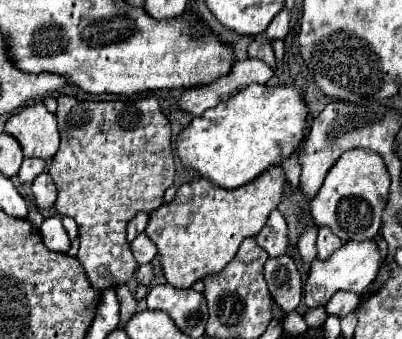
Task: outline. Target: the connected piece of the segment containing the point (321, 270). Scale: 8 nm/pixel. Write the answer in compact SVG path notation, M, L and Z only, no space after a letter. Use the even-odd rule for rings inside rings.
M370 238L370 240L362 240L362 242L350 240L340 250L336 250L336 254L332 254L332 258L328 262L320 262L316 258L310 268L306 286L304 286L306 306L308 308L324 306L336 290L350 290L350 292L360 294L376 278L380 260L382 258L380 258L380 248L378 248L378 238Z

